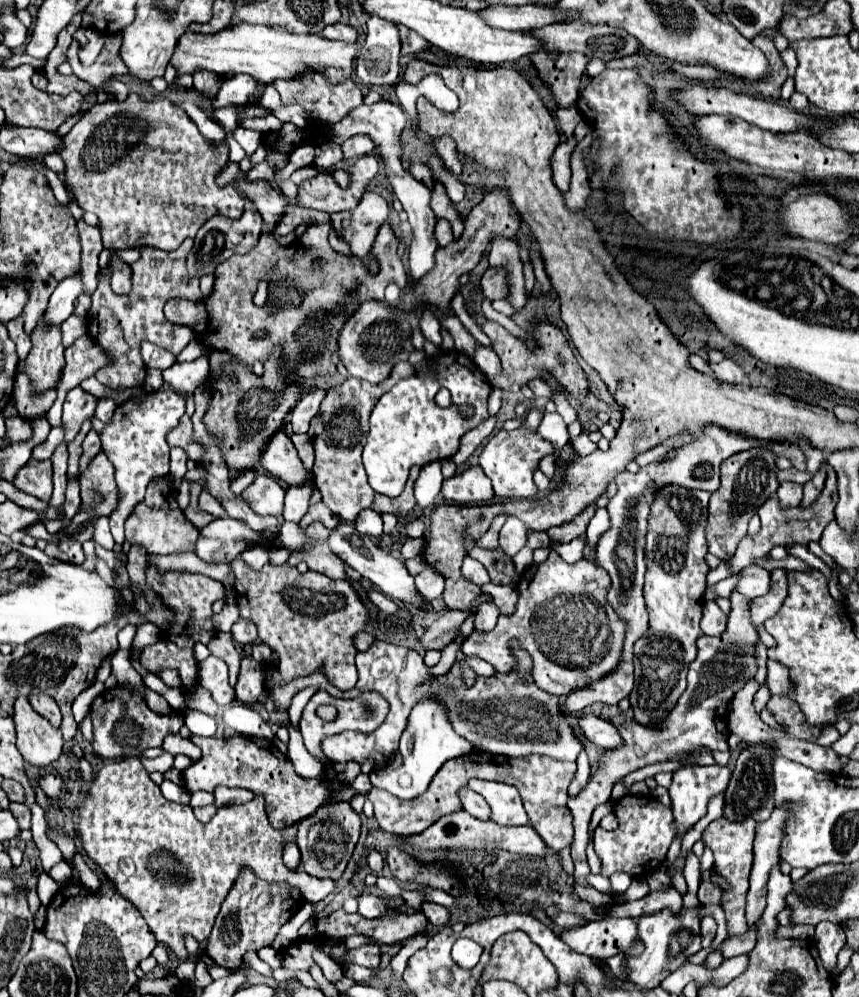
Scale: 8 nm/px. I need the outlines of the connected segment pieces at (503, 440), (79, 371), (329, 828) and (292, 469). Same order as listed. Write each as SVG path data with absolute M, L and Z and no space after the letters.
M526 429L516 431L498 431L480 453L480 467L484 475L492 481L495 496L504 500L526 499L538 493L538 487L532 481L532 471L538 467L538 461L544 455L554 453L552 445L544 441L538 433L530 433Z
M82 335L74 345L68 347L66 365L58 381L58 399L54 401L52 409L46 413L46 419L52 427L60 425L66 393L72 387L80 385L84 379L92 377L106 363L108 363L108 355L102 351L102 347L98 347L98 343L90 335Z
M328 801L318 811L306 819L302 819L298 825L298 837L296 843L302 853L302 867L308 875L314 877L328 877L328 879L340 879L360 837L360 817L350 807L348 801Z
M282 429L276 431L262 447L260 465L276 479L288 485L302 485L308 477L312 477L308 471L304 471L296 447L292 445L290 437Z

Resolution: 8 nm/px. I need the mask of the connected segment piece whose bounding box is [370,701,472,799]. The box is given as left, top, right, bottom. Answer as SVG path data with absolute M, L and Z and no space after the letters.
M420 701L412 709L410 719L408 719L408 727L400 739L402 765L396 769L384 767L384 769L372 770L370 781L374 787L386 789L388 793L396 795L398 799L416 799L418 795L422 795L430 787L434 775L448 759L466 755L470 751L472 751L470 743L466 743L466 739L456 735L454 729L450 727L444 707L436 701Z

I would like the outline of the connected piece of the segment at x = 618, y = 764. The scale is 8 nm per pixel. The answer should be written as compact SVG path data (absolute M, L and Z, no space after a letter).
M736 589L730 593L730 615L726 631L718 637L700 635L698 655L690 663L688 671L688 687L682 699L678 699L678 707L670 711L670 719L666 719L666 727L642 727L640 723L634 723L634 719L628 719L626 715L616 715L610 721L620 727L624 745L620 749L608 751L602 759L602 767L590 777L588 787L574 799L568 799L568 807L574 815L574 841L570 845L572 859L574 859L575 892L584 901L595 907L606 906L612 903L609 895L603 894L586 885L586 877L590 875L590 867L586 863L586 845L588 845L588 823L592 817L592 811L596 805L610 799L610 789L616 781L620 781L624 775L652 763L664 763L668 759L674 759L677 755L693 751L699 747L728 749L728 727L726 723L726 705L734 697L736 691L740 691L748 679L752 679L758 671L756 665L756 645L760 641L760 635L752 623L750 617L750 603L752 599L738 593Z

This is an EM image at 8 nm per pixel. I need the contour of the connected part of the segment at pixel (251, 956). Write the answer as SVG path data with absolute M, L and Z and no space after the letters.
M256 951L247 952L243 957L243 963L248 964L253 970L259 972L265 977L272 977L271 967L269 966L269 971L267 971L268 965L258 958Z

